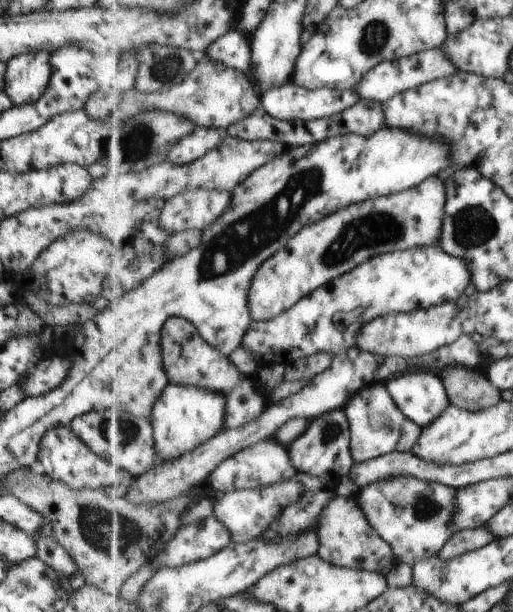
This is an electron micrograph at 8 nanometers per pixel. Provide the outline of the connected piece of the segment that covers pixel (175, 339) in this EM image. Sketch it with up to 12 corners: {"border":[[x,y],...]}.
{"border":[[188,319],[166,322],[170,384],[227,397],[225,427],[270,405],[256,374],[242,373]]}

